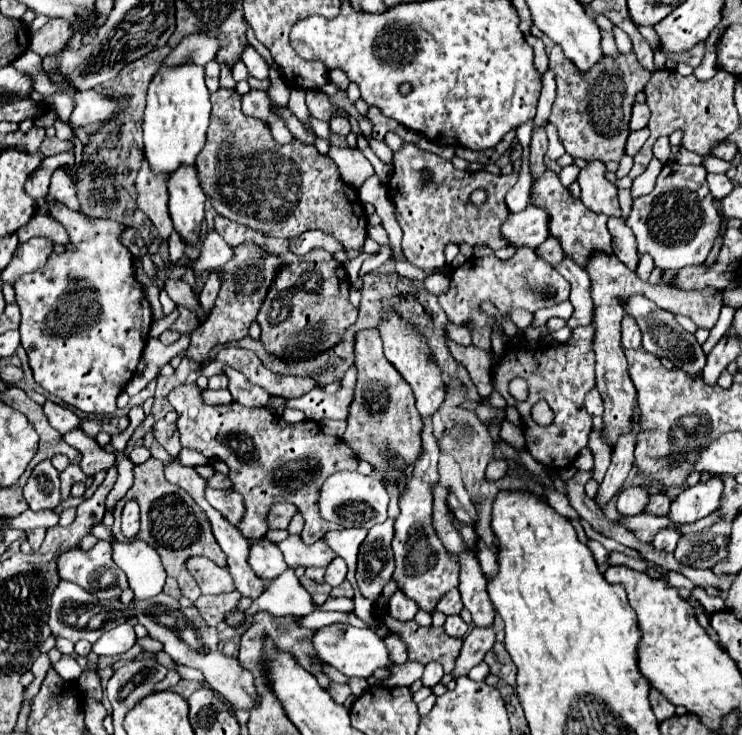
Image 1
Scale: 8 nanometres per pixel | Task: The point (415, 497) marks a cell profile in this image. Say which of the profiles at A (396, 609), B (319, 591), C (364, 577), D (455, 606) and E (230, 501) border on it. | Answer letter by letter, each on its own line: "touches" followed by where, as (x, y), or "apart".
A: touches (409, 598)
B: apart
C: touches (391, 548)
D: touches (442, 596)
E: apart

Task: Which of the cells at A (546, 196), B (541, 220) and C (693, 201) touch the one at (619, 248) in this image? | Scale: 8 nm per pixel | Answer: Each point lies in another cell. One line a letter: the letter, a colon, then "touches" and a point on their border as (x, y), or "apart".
A: touches (609, 234)
B: apart
C: touches (634, 237)

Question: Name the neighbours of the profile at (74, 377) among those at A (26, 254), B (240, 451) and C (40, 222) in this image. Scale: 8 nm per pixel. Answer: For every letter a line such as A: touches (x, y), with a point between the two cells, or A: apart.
A: touches (33, 272)
B: apart
C: touches (60, 223)

